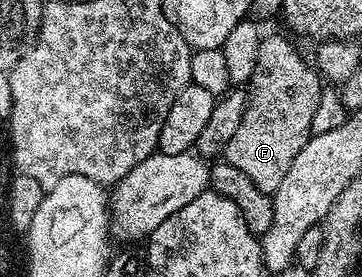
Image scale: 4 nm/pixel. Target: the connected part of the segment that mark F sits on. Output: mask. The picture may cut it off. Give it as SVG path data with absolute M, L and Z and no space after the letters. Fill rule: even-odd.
M262 35L255 70L247 85L246 108L235 134L224 147L224 163L243 170L259 190L273 193L291 170L295 154L309 140L311 118L315 118L322 91L323 80L316 67L301 57L300 50L287 37Z

